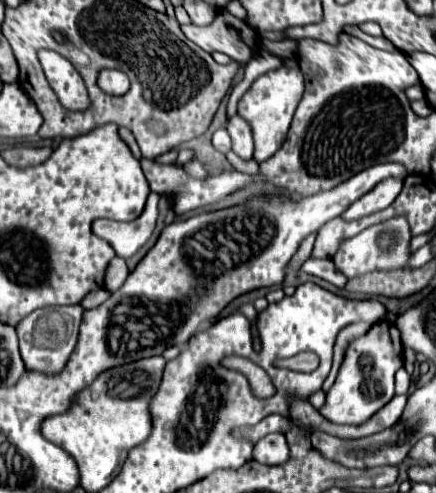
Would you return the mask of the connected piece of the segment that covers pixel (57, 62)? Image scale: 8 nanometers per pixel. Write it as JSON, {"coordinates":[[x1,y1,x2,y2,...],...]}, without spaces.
{"coordinates":[[49,49,39,51,39,61,51,89,55,91,63,107,67,107,69,111,85,111,87,107,91,107,87,87,71,61]]}

